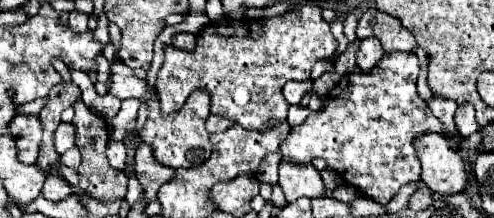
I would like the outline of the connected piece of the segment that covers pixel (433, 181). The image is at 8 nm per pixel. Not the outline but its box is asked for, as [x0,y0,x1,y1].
[413,134,467,194]

